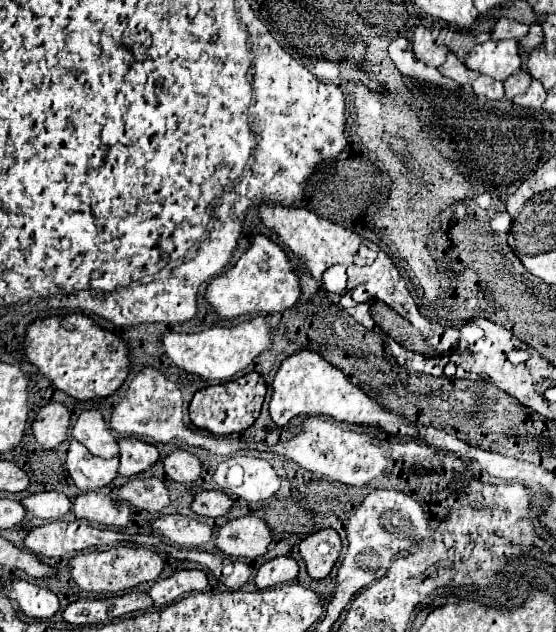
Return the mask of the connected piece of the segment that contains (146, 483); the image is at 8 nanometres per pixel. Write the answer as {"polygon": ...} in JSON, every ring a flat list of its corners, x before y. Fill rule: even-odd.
{"polygon":[[137,478,119,488,119,494,131,506,145,512,161,512,169,506,169,492,159,478]]}

